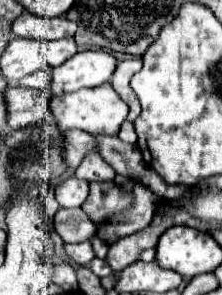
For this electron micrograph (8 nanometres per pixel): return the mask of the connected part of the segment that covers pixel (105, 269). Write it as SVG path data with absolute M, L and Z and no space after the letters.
M94 258L92 264L90 264L92 272L98 276L98 278L104 278L104 276L112 276L112 268L106 264L106 260L100 260L100 258Z

